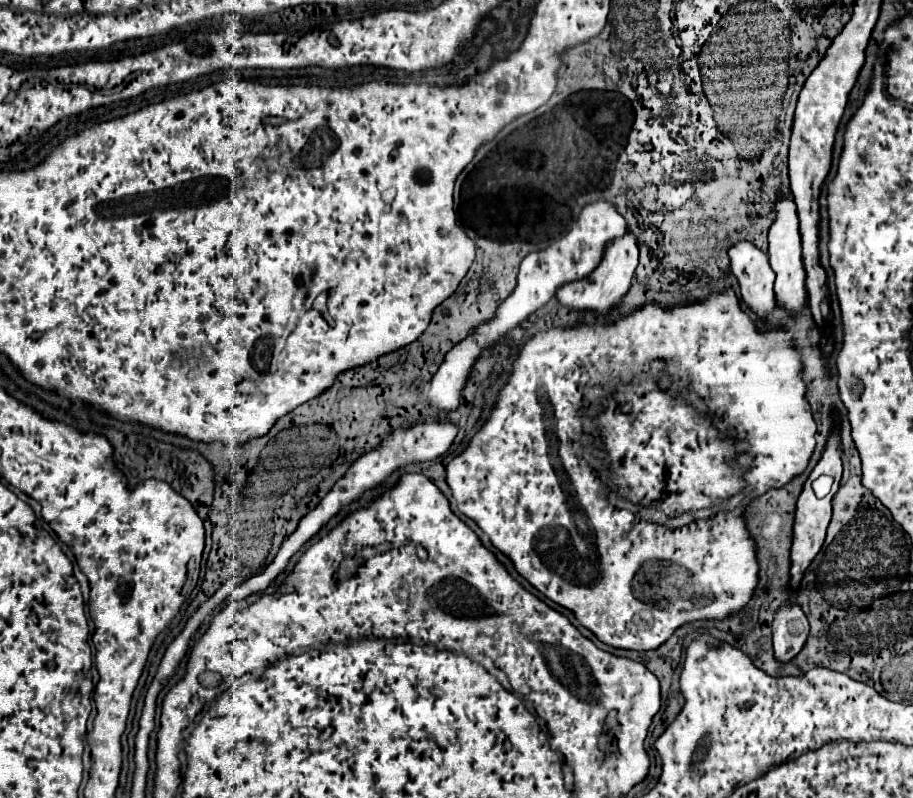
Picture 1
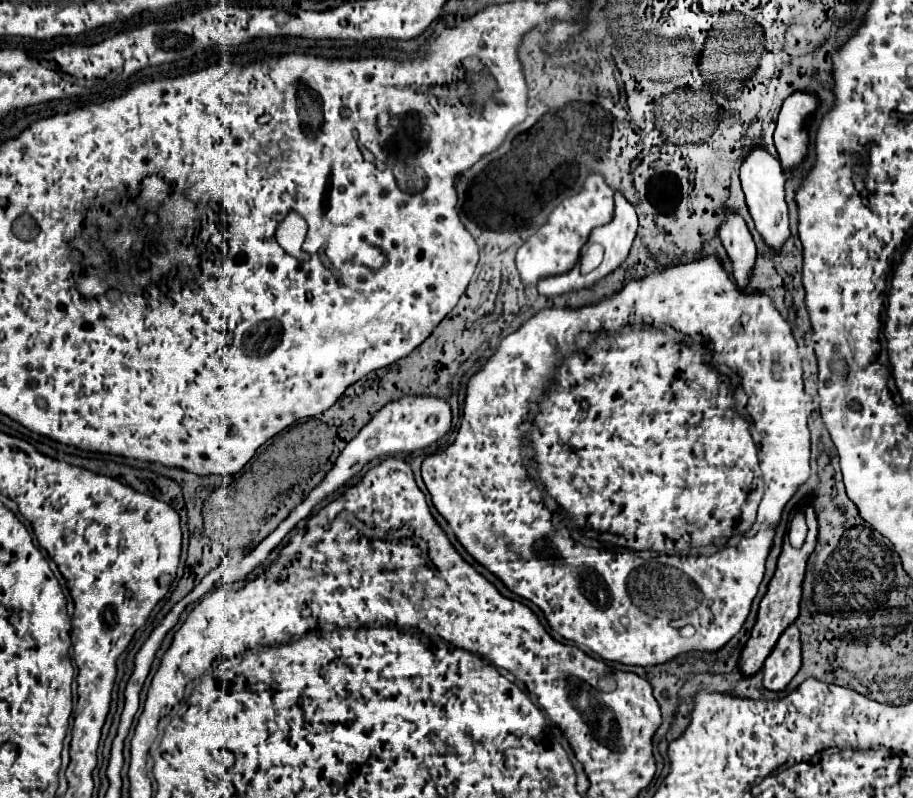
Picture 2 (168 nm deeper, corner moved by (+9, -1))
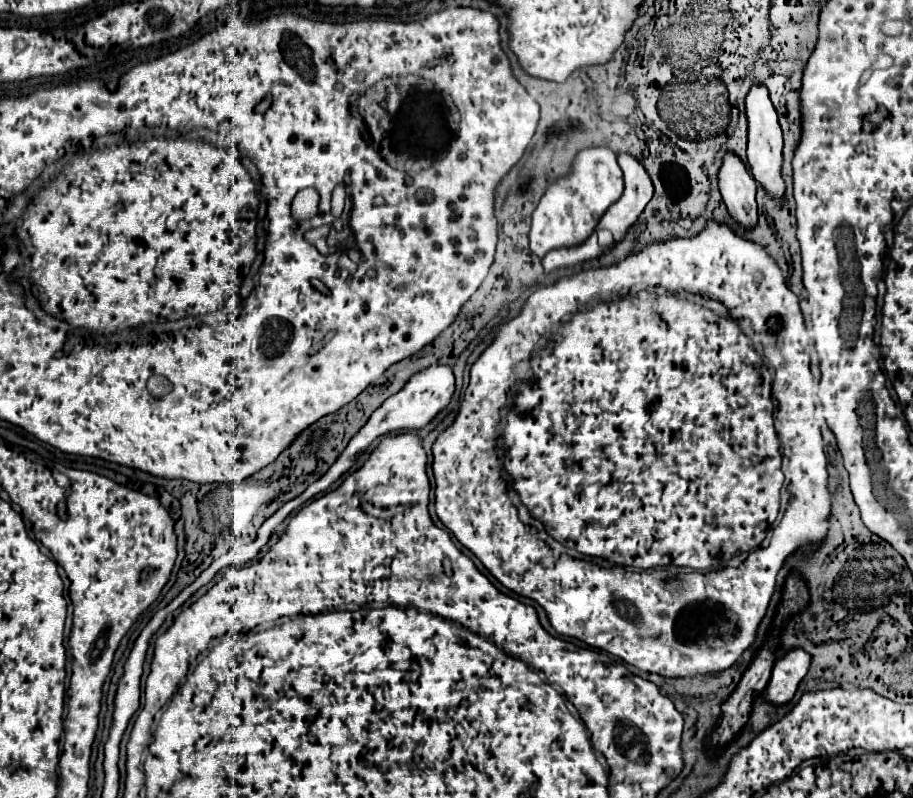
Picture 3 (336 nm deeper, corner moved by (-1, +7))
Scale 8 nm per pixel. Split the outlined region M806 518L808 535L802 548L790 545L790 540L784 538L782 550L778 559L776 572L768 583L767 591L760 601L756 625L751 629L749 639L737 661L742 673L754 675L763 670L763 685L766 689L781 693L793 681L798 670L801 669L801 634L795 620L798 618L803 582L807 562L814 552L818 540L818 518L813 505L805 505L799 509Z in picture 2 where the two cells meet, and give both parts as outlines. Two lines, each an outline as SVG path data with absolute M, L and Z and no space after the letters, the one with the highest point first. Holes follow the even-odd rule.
M805 505L799 510L806 518L808 535L802 548L798 549L794 549L790 545L790 540L787 537L784 538L776 572L769 581L767 591L759 604L756 625L751 629L749 639L745 642L744 649L737 661L739 669L746 675L754 675L757 671L763 670L763 663L768 654L771 654L772 648L778 642L780 635L798 618L807 562L812 552L814 552L819 532L818 518L813 505Z
M792 622L763 663L764 687L781 693L793 681L801 665L801 634Z

